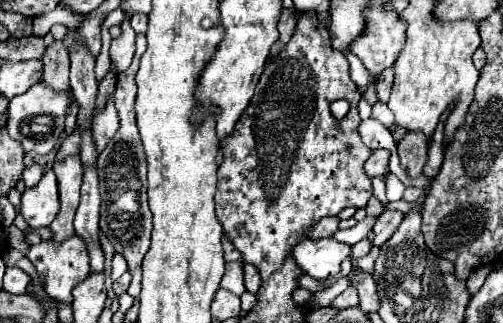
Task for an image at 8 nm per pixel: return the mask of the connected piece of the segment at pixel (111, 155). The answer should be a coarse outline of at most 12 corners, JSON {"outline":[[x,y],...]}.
{"outline":[[137,34],[117,76],[119,130],[97,158],[101,232],[127,260],[141,292],[149,250],[147,164],[137,134],[135,72],[147,48]]}

